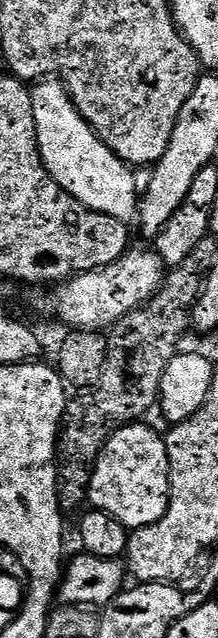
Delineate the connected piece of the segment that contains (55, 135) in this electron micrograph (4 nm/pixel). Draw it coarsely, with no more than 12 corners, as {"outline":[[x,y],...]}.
{"outline":[[60,79],[32,89],[41,163],[92,212],[132,221],[139,184]]}

